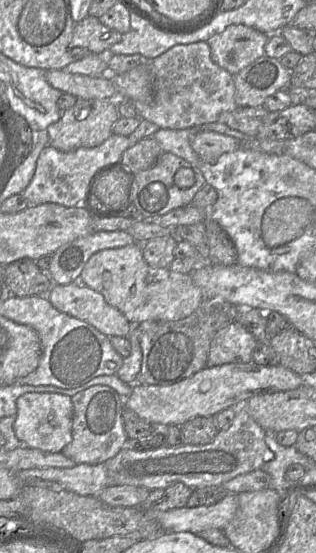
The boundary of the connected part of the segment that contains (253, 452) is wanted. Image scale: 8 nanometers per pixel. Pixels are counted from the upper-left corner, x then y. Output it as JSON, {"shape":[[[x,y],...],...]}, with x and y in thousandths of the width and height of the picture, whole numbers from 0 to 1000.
{"shape":[[[782,727],[747,738],[744,756],[718,778],[696,778],[680,792],[646,805],[582,803],[573,807],[516,807],[478,814],[421,814],[386,810],[358,828],[329,835],[348,877],[421,877],[468,886],[516,884],[557,873],[579,873],[608,884],[703,879],[728,866],[810,848],[867,830],[867,819],[839,799],[842,779],[782,741]]]}

